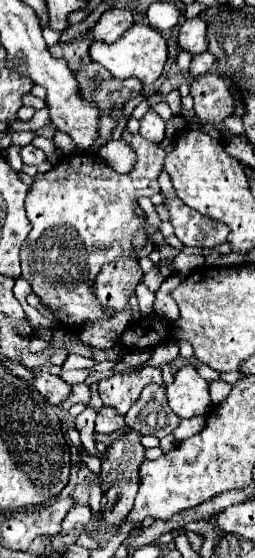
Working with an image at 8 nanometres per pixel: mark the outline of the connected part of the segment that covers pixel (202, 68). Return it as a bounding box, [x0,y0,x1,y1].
[188,51,214,77]

